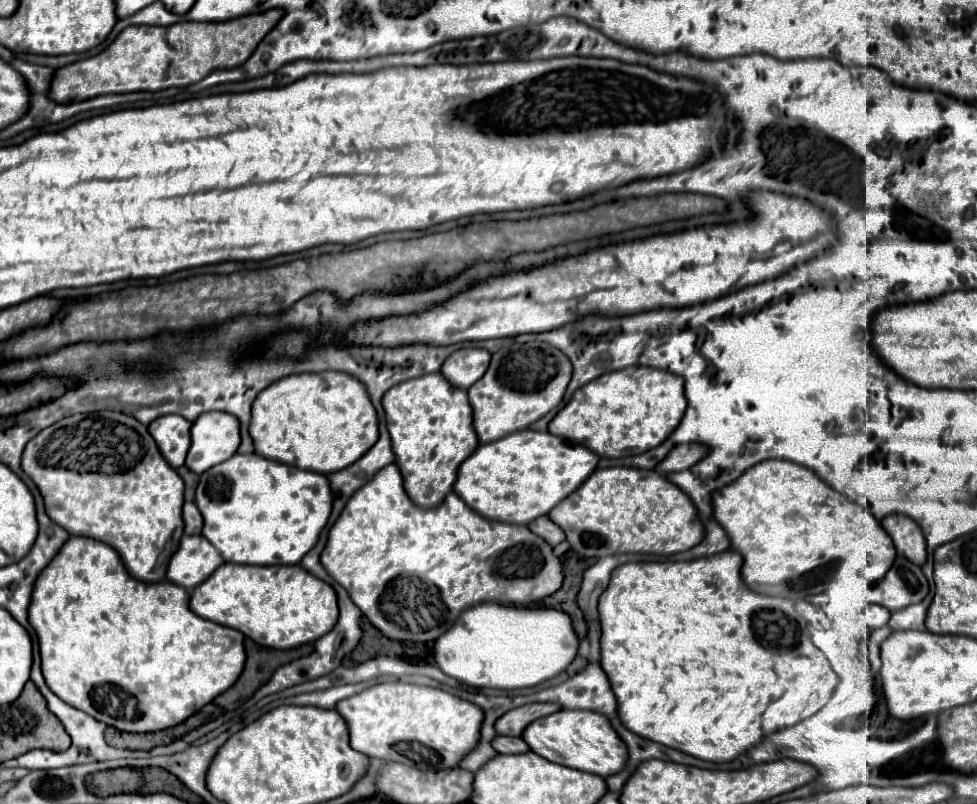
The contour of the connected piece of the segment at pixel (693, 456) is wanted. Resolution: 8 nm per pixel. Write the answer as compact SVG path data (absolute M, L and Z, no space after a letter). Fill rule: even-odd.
M680 444L668 452L668 456L658 464L658 472L670 474L670 472L680 472L688 470L694 466L702 456L706 454L706 446L702 444Z

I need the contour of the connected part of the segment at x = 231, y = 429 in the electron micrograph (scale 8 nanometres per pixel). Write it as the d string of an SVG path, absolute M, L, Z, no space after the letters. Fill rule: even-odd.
M206 412L192 424L192 446L186 466L202 474L208 468L228 460L240 446L238 418L226 412Z

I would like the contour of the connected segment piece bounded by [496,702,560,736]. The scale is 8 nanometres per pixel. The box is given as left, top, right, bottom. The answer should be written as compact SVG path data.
M534 702L534 704L526 704L526 706L520 706L520 708L512 708L508 710L502 718L498 718L496 722L496 732L498 734L506 734L506 736L520 736L522 730L542 718L542 716L548 716L548 714L554 714L558 712L560 706L558 704L544 704L544 702Z

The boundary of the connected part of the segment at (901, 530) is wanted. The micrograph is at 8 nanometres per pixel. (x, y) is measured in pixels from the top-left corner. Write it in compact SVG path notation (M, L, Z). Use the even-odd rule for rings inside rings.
M890 514L880 524L890 534L898 554L902 554L904 558L910 558L910 562L918 562L918 566L926 562L924 534L912 518L902 514Z

